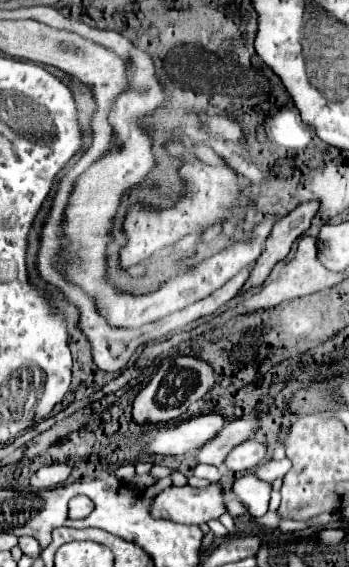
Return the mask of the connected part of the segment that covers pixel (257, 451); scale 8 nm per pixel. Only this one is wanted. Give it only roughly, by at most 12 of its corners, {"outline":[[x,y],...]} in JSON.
{"outline":[[245,441],[227,455],[231,471],[251,471],[267,455],[267,447]]}

